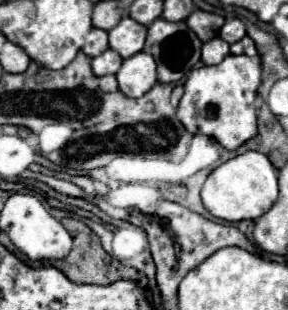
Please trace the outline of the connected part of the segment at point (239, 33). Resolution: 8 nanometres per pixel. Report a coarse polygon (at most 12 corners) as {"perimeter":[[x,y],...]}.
{"perimeter":[[239,18],[227,20],[219,30],[225,42],[233,44],[245,36]]}

